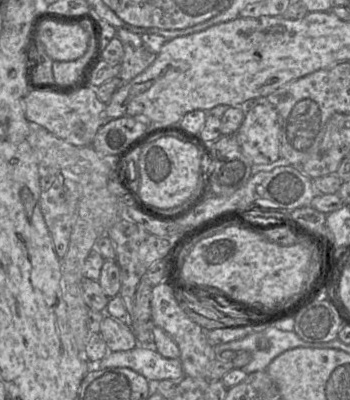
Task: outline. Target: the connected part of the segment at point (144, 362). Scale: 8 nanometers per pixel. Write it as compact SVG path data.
M140 345L128 351L109 351L99 363L90 363L89 371L112 367L130 368L150 383L162 380L180 381L184 377L179 359L165 358L156 350Z

